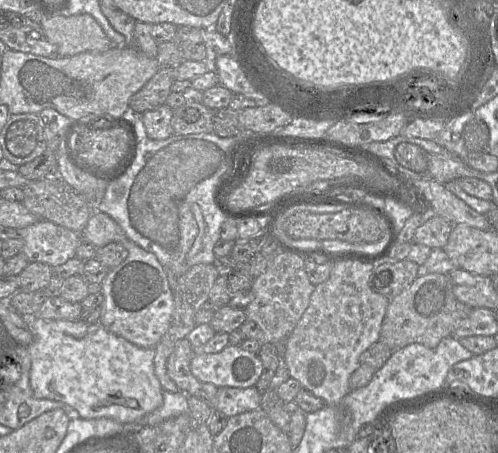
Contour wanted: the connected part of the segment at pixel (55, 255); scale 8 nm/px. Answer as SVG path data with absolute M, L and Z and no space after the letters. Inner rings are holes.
M39 220L21 230L23 253L30 263L40 262L56 267L75 257L82 235L48 220Z

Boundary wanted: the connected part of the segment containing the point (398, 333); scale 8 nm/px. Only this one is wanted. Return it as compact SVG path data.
M424 274L418 276L407 289L391 300L382 323L379 341L392 351L412 343L434 349L442 339L453 336L454 330L472 311L473 308L455 297L449 274Z

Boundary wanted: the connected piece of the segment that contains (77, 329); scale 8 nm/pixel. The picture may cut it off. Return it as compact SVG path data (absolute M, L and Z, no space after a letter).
M37 317L27 318L29 330L33 335L32 343L27 347L31 358L30 387L36 399L49 399L60 401L74 416L83 419L110 418L122 424L134 423L143 416L158 409L163 403L163 389L154 373L154 348L140 348L106 330L100 322L85 324L78 321L44 320Z

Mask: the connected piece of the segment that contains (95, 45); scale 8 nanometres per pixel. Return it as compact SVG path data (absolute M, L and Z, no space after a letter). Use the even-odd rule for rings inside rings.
M43 14L40 21L45 38L57 48L59 57L83 52L104 52L113 48L99 23L89 14Z

